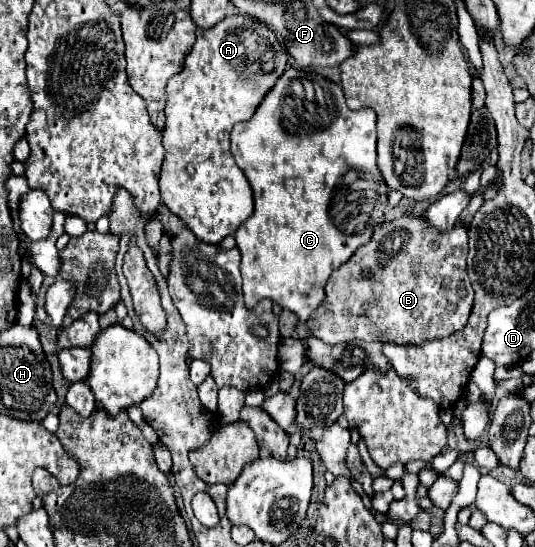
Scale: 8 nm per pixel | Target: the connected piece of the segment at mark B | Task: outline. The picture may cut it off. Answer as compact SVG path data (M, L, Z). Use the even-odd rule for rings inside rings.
M409 215L383 223L367 245L333 271L325 299L307 319L307 329L329 345L353 339L419 345L423 339L451 335L465 327L473 303L465 259L467 227L459 223L447 235L427 231L423 219Z

